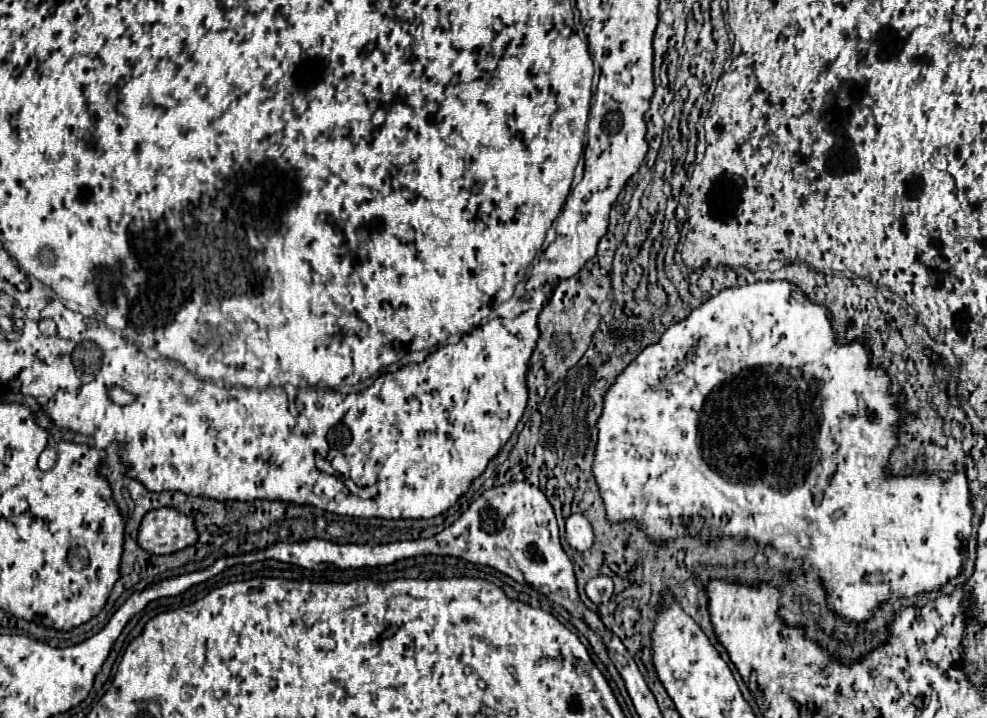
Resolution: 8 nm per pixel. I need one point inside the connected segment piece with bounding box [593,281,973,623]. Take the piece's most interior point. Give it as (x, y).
(747, 418)

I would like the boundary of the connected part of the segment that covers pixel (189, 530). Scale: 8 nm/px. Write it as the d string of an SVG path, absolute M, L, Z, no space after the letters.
M161 507L143 517L137 543L153 555L171 555L195 545L195 539L199 539L195 519L173 507Z

